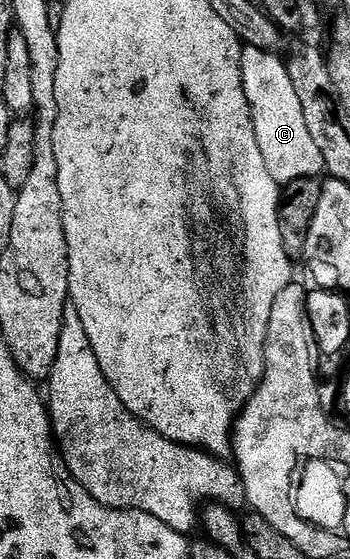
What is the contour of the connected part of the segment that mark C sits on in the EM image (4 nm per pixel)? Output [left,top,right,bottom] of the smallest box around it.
[242,48,326,186]

